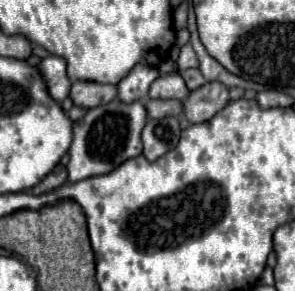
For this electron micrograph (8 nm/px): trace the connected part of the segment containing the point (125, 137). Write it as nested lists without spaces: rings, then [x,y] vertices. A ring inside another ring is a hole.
[[[118,99],[108,105],[100,105],[90,109],[82,119],[74,123],[74,137],[70,145],[70,161],[68,161],[68,181],[82,181],[96,175],[112,173],[120,163],[138,157],[142,153],[140,133],[146,125],[146,109],[140,101],[122,103]]]

